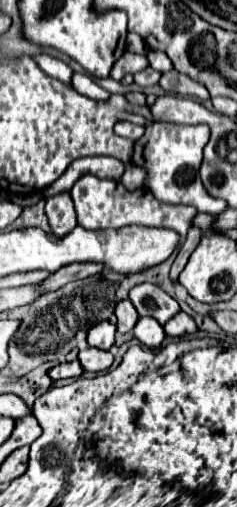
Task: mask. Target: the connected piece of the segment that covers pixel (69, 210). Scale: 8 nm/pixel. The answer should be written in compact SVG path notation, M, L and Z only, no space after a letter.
M58 193L56 197L46 199L46 215L56 237L64 237L76 227L76 213L70 199L70 193Z

